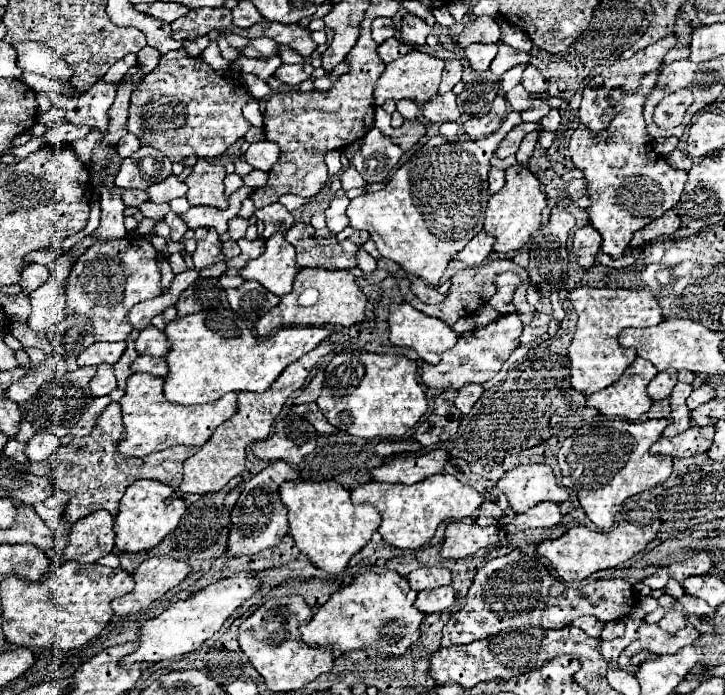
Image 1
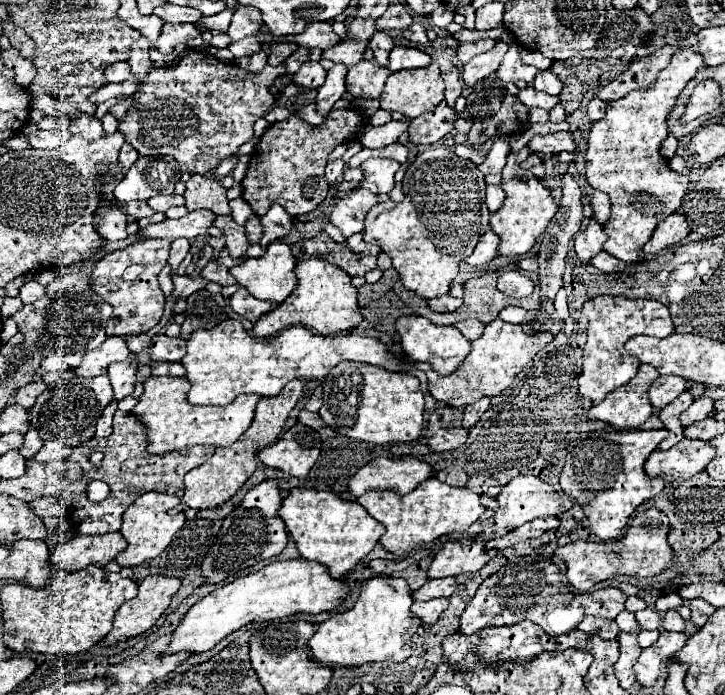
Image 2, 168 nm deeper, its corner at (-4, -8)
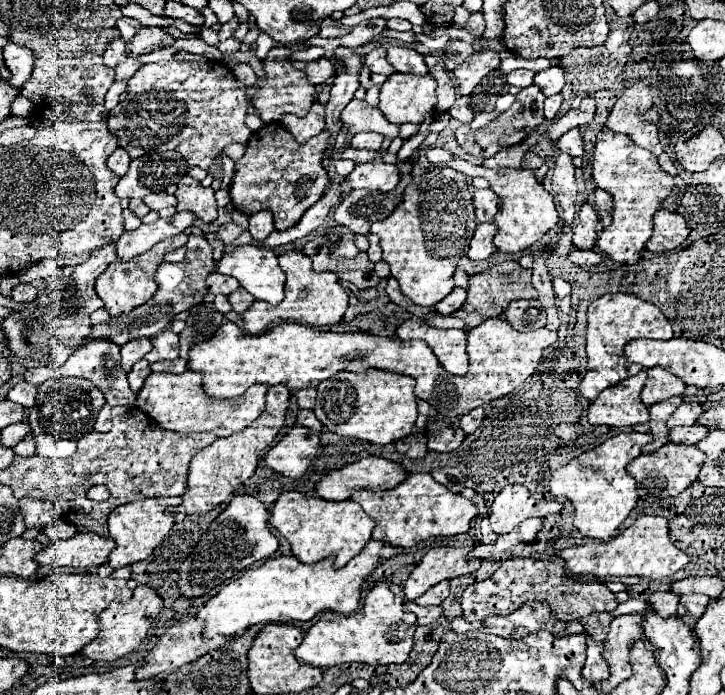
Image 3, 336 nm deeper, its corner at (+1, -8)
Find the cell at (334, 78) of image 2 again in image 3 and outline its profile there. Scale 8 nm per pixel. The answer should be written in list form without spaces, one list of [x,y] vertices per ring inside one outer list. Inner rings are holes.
[[[316,102],[312,106],[310,114],[306,114],[304,118],[286,114],[280,122],[282,122],[282,126],[286,126],[288,132],[292,132],[292,136],[298,140],[298,144],[304,144],[304,142],[308,142],[308,138],[312,138],[324,130],[324,106]]]

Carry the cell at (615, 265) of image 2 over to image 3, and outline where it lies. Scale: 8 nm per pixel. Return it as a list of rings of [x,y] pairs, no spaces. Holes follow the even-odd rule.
[[[572,248],[570,254],[568,254],[568,260],[578,264],[578,266],[594,266],[594,264],[600,264],[602,262],[602,256],[594,250],[578,250],[578,248]]]

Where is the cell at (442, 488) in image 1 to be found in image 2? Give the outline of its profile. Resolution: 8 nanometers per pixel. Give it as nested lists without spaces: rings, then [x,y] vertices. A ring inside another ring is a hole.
[[[437,478],[421,482],[413,492],[405,496],[395,494],[391,490],[371,490],[359,496],[357,504],[361,504],[375,520],[379,520],[387,528],[379,542],[395,556],[405,556],[415,546],[429,544],[443,534],[465,532],[485,512],[479,502],[479,494],[467,488],[453,488],[445,482],[439,482]]]

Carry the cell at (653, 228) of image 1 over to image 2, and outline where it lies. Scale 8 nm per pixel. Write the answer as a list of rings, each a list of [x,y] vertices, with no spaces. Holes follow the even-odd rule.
[[[671,214],[663,222],[657,224],[651,240],[643,246],[643,252],[647,254],[659,254],[663,248],[669,248],[683,240],[689,234],[689,224],[681,214]]]

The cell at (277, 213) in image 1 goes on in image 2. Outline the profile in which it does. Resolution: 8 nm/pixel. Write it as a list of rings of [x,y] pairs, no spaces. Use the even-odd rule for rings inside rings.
[[[273,204],[265,216],[261,216],[263,238],[261,246],[269,246],[273,240],[285,238],[293,230],[293,216],[289,216],[279,204]]]

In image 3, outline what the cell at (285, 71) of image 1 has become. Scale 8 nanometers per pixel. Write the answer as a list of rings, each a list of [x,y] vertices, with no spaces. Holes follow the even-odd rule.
[[[326,56],[314,60],[314,62],[308,62],[306,64],[306,74],[308,74],[308,80],[312,84],[326,84],[332,76],[336,76],[336,66],[332,64],[332,60],[328,60]]]

